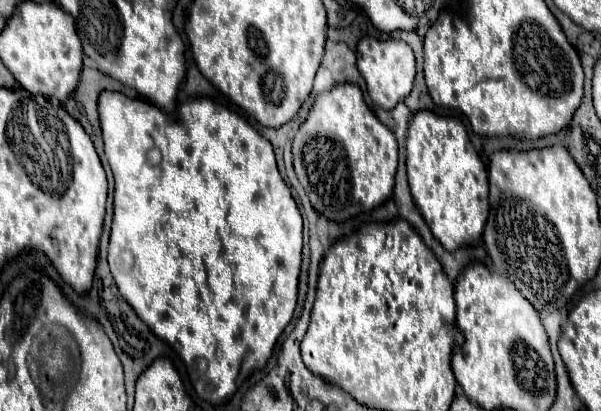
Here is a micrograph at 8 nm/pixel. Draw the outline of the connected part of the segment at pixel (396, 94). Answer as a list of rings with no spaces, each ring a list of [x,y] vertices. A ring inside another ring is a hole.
[[[362,38],[356,48],[358,56],[358,70],[366,80],[368,94],[374,100],[376,106],[384,110],[392,110],[404,96],[410,94],[414,76],[416,76],[416,64],[412,48],[402,40],[376,40],[376,38]]]

